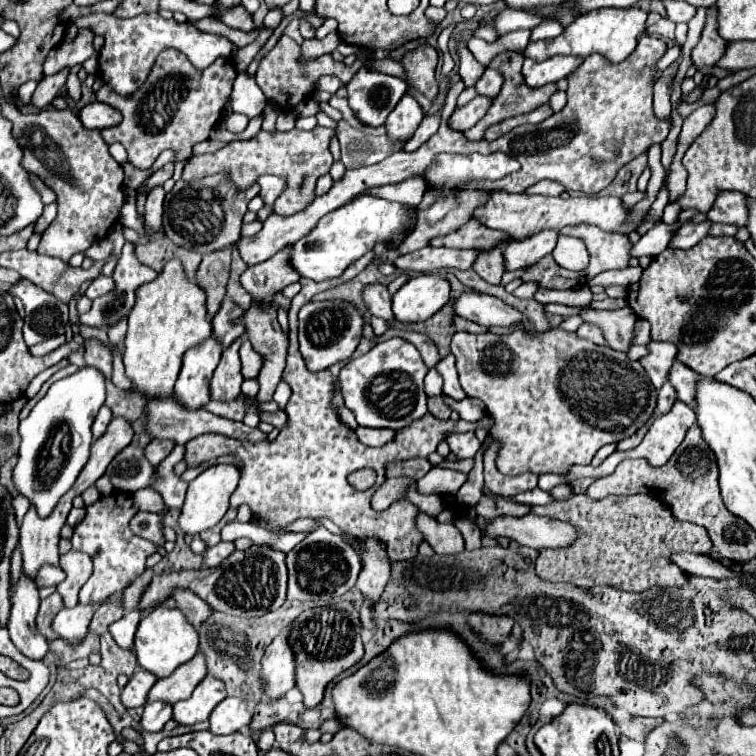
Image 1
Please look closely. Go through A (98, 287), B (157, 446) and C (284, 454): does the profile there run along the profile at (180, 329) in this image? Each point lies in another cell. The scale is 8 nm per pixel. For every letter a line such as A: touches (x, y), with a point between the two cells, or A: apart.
A: apart
B: apart
C: apart

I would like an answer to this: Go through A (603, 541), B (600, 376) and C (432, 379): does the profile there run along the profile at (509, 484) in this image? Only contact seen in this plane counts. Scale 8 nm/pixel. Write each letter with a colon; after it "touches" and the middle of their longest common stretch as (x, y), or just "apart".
A: apart
B: touches (499, 469)
C: apart

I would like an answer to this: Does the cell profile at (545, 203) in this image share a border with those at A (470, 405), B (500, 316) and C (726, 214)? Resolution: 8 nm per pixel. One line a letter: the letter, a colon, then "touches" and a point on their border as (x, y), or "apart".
A: apart
B: apart
C: apart

